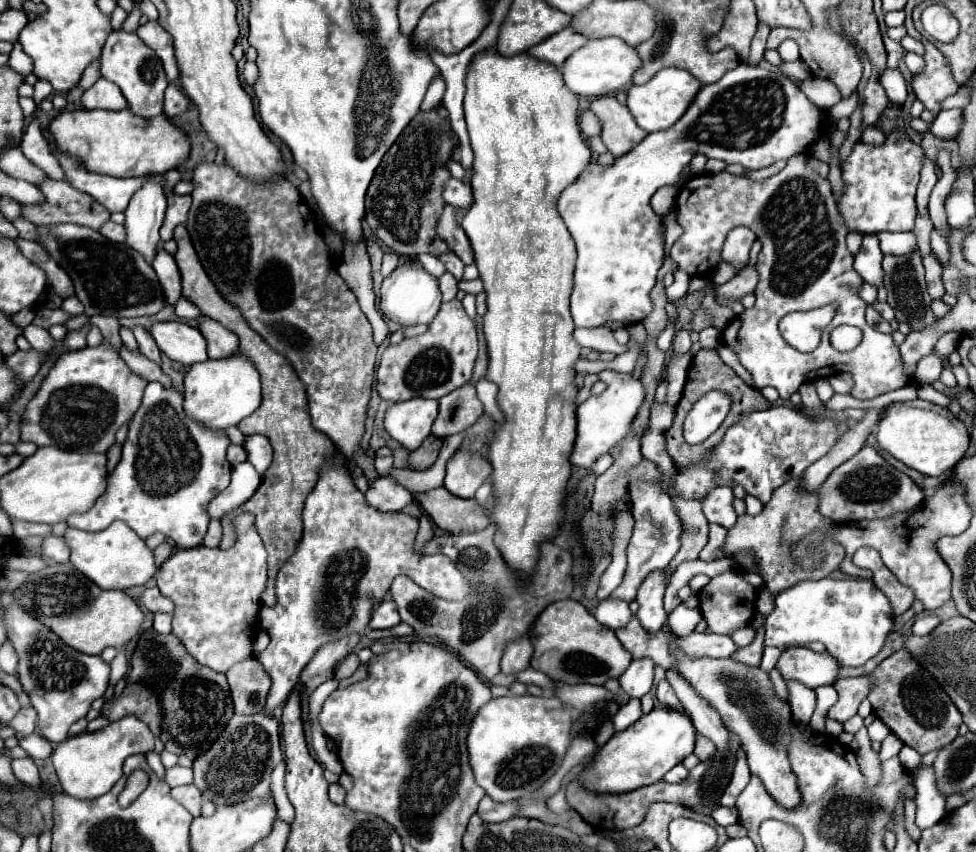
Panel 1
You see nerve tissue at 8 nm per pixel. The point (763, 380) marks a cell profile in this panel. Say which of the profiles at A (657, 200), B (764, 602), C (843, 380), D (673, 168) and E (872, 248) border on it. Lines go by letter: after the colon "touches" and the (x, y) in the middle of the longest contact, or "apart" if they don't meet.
A: touches (675, 198)
B: apart
C: touches (848, 374)
D: touches (798, 153)
E: touches (856, 270)

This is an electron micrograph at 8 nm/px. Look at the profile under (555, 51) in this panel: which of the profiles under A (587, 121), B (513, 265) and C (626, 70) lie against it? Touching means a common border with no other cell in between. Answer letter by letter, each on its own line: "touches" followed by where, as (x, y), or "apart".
A: apart
B: touches (543, 61)
C: touches (572, 53)

